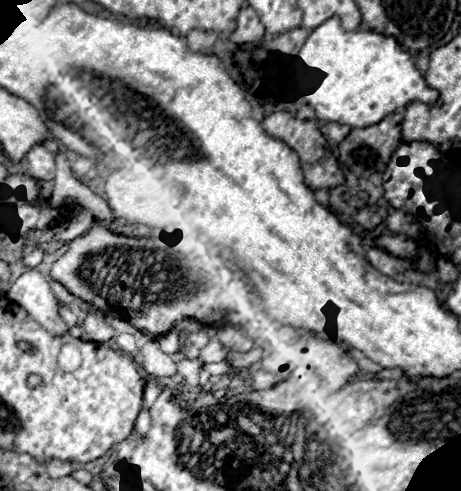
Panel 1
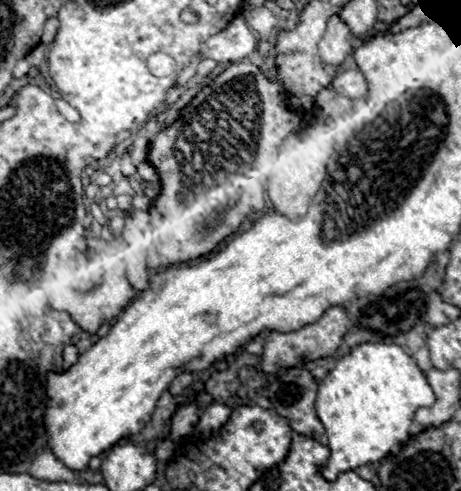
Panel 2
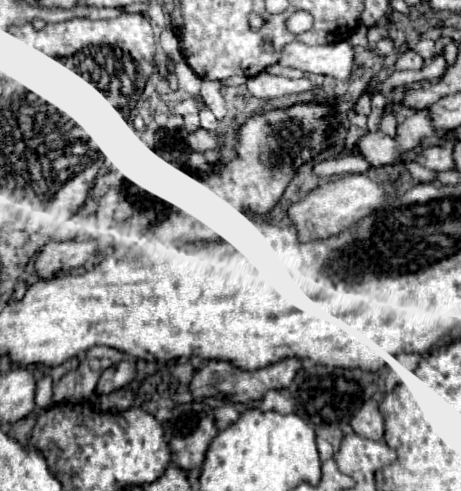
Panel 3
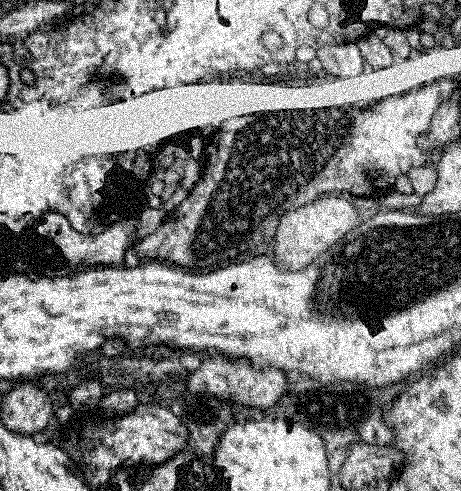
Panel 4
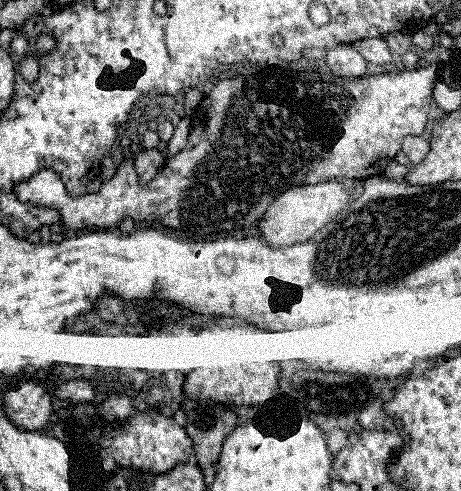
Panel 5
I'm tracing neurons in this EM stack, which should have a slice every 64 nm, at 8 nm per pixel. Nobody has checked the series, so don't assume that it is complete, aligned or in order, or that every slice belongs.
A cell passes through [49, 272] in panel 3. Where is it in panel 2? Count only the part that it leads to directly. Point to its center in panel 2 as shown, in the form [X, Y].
[91, 311]

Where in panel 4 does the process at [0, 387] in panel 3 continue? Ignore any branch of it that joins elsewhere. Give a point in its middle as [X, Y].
[27, 410]

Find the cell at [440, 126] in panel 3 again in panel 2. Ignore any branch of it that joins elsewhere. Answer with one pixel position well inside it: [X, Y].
[360, 14]

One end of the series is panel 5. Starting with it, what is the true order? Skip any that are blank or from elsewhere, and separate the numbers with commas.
5, 4, 2, 1, 3

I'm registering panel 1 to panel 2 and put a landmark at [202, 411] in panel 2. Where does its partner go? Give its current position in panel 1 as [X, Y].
[400, 235]

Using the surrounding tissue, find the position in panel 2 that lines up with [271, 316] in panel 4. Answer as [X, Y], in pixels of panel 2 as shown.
[295, 266]

